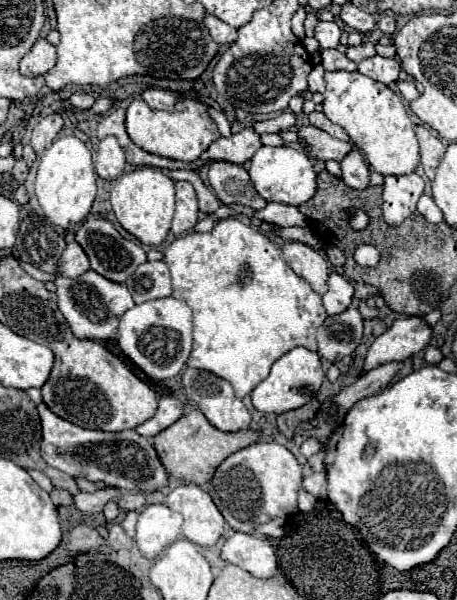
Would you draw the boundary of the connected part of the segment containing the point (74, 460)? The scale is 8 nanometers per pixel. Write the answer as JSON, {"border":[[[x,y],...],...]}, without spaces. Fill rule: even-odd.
{"border":[[[43,402],[37,404],[39,418],[41,418],[41,456],[43,460],[61,470],[69,476],[77,478],[83,476],[91,482],[105,482],[109,486],[125,488],[129,492],[157,492],[163,486],[167,486],[169,474],[165,472],[153,440],[139,436],[135,430],[123,430],[123,432],[103,432],[103,430],[85,430],[79,428],[57,414],[53,414]]]}

